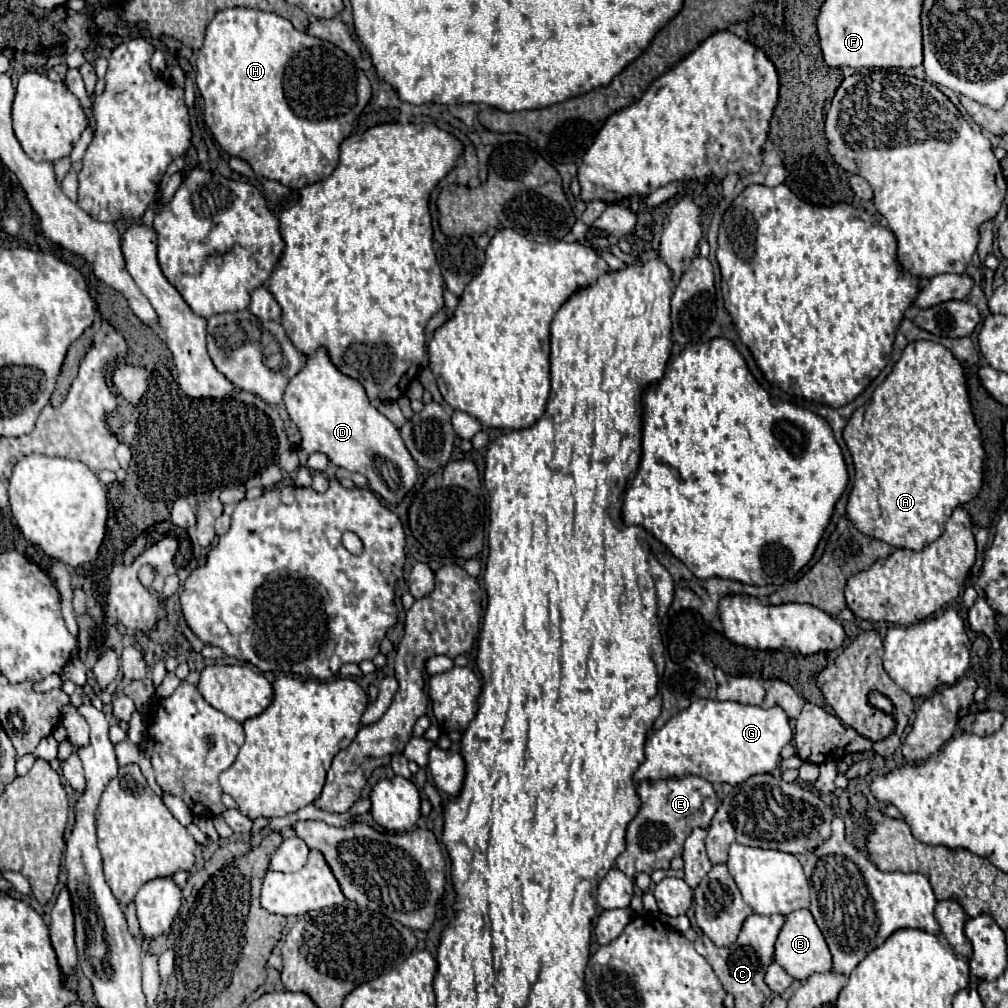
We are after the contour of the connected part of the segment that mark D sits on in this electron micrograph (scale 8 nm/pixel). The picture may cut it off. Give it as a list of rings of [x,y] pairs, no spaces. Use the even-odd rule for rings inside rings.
[[[324,346],[310,354],[302,370],[290,378],[284,390],[284,406],[300,430],[300,448],[304,452],[326,454],[336,466],[364,474],[382,500],[398,504],[414,486],[418,478],[416,462],[406,450],[398,428],[370,404],[358,380],[334,366]]]

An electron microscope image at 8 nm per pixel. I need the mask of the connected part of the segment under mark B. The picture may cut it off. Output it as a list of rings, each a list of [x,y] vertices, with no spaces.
[[[796,910],[786,916],[786,922],[778,934],[774,948],[776,948],[774,962],[778,962],[796,980],[806,980],[814,972],[830,972],[830,968],[832,968],[832,954],[826,946],[826,940],[822,938],[822,932],[818,930],[810,910]]]

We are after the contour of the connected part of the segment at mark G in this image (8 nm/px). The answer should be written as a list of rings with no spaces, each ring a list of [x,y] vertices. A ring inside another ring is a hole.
[[[698,700],[692,702],[678,716],[668,720],[660,730],[654,731],[646,740],[646,760],[634,774],[636,782],[642,780],[662,780],[662,778],[682,778],[682,776],[700,776],[708,782],[720,784],[740,784],[754,774],[770,774],[780,764],[782,748],[792,740],[792,728],[788,716],[780,706],[762,708],[748,706],[740,702],[718,702],[718,700]]]

